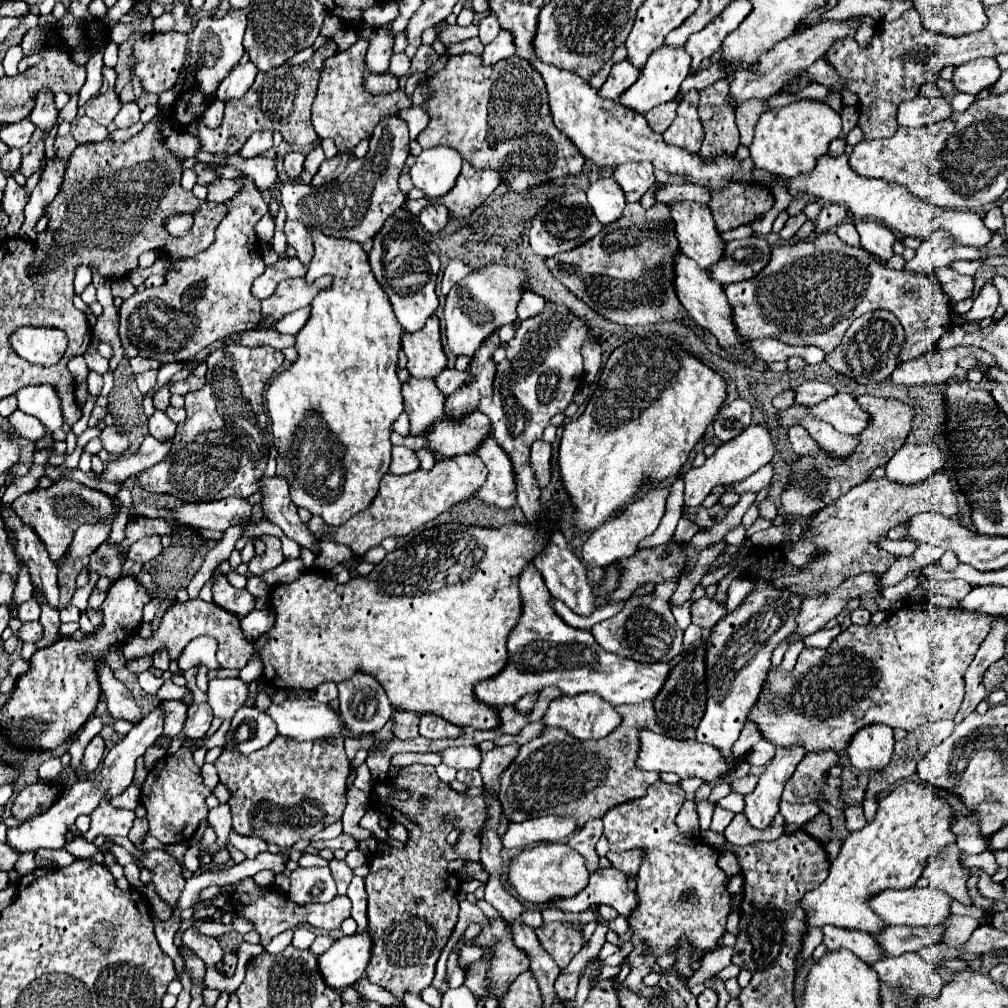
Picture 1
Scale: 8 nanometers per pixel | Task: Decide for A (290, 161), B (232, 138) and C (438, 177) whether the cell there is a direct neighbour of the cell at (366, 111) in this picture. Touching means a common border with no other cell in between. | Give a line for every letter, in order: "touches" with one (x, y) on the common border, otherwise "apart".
A: apart
B: touches (314, 99)
C: apart

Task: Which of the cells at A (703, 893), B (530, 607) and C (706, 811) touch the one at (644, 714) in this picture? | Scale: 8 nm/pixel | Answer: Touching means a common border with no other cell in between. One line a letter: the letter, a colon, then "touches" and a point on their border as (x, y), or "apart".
A: touches (630, 800)
B: touches (632, 703)
C: apart

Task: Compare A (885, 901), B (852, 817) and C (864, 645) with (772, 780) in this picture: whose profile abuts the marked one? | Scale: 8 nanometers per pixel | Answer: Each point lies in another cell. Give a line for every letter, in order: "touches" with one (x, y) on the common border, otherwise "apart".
A: apart
B: apart
C: touches (794, 744)

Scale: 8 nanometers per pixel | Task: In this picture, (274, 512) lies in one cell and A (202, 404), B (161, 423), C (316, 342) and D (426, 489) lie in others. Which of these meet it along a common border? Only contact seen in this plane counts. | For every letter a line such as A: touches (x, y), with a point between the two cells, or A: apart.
A: touches (257, 482)
B: apart
C: touches (289, 490)
D: touches (310, 531)

